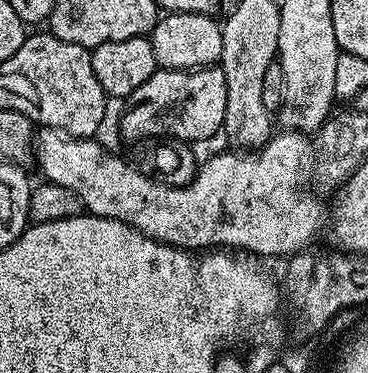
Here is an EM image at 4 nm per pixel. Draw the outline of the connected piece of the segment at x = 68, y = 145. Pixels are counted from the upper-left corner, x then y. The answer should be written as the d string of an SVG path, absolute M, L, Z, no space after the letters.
M51 128L37 129L34 134L34 162L40 165L44 173L41 175L47 181L73 190L78 200L82 200L87 213L130 224L155 242L165 242L168 246L193 252L204 252L209 248L235 248L252 256L291 256L307 251L311 247L308 245L319 236L320 229L323 226L325 229L325 203L323 206L319 196L308 187L308 181L314 178L314 146L303 134L276 132L265 146L255 152L216 154L205 162L203 159L188 186L167 186L156 178L147 178L131 161L128 163L126 159L111 154L102 143L96 141L100 140L74 138Z

